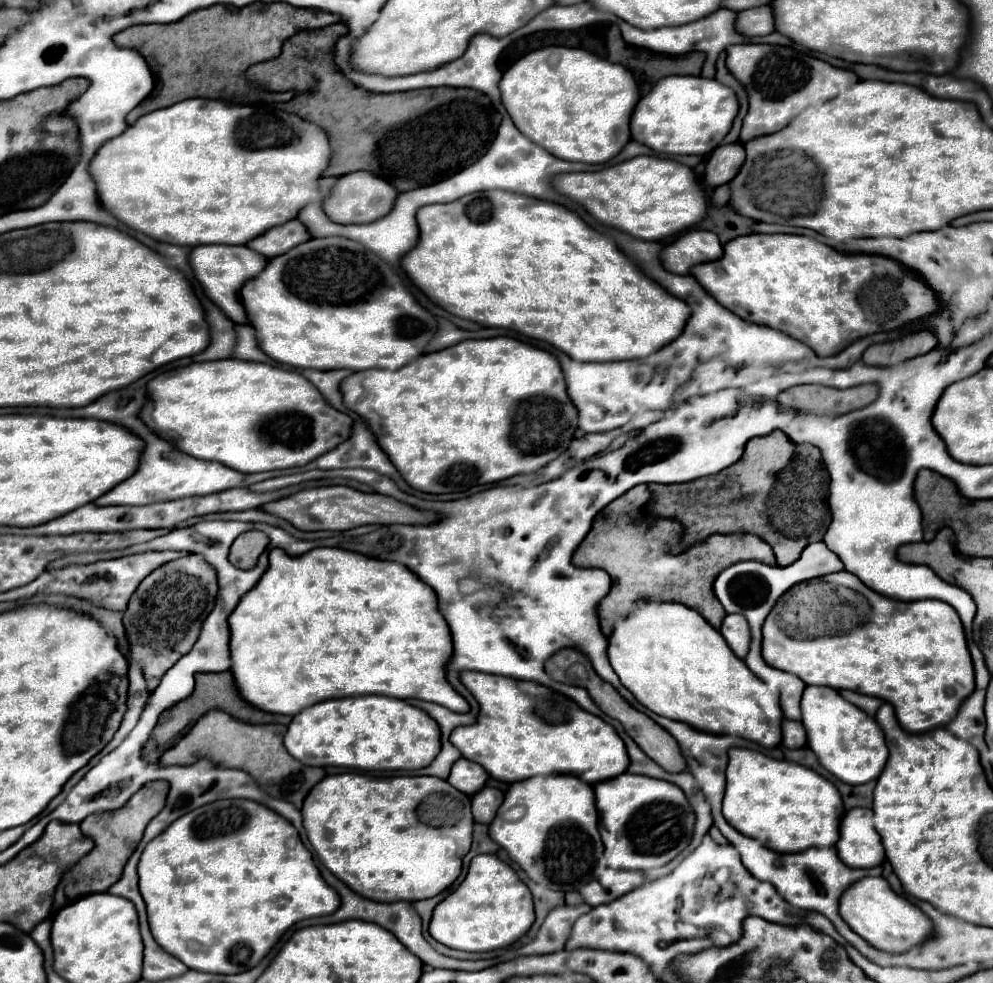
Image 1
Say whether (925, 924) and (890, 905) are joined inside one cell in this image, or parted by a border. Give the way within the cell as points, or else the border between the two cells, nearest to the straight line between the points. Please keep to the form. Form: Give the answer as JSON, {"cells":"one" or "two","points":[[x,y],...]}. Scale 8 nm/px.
{"cells":"one","points":[[908,914]]}

